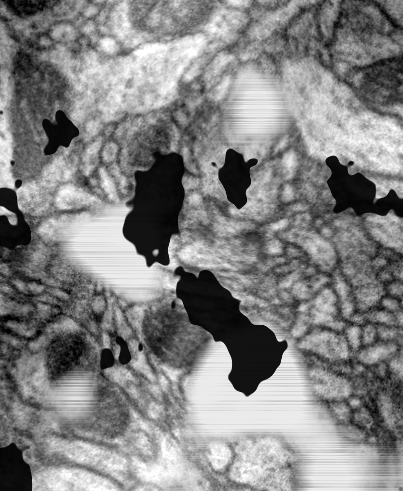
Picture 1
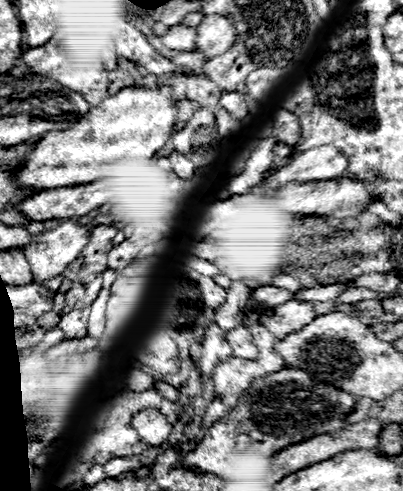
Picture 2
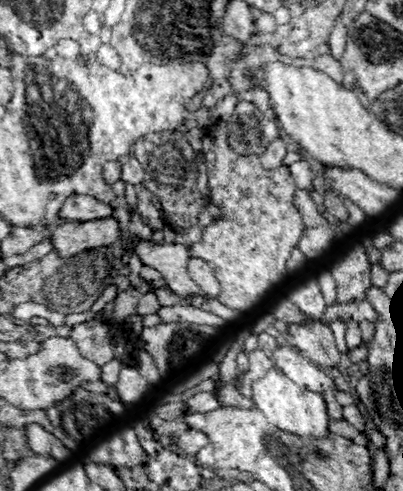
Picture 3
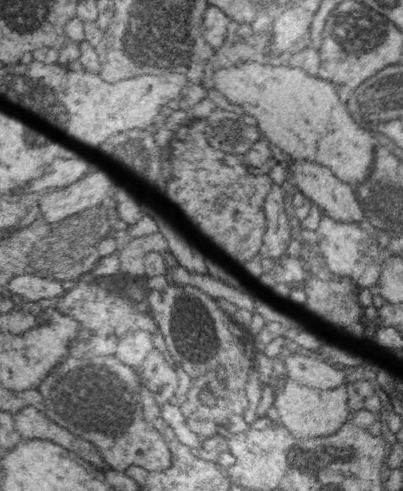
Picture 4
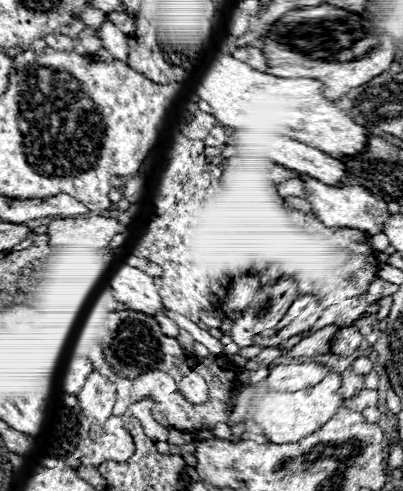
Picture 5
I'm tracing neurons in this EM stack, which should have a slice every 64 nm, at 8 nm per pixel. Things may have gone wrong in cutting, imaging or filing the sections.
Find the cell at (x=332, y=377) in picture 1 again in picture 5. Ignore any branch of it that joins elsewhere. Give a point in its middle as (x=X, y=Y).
(x=296, y=376)

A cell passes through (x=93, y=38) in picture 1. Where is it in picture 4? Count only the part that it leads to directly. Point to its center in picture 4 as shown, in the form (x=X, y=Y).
(x=67, y=55)

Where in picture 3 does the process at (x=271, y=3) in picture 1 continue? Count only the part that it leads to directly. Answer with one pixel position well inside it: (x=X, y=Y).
(x=267, y=24)

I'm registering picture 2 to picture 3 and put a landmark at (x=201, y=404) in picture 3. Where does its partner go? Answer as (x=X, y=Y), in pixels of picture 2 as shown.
(x=140, y=384)

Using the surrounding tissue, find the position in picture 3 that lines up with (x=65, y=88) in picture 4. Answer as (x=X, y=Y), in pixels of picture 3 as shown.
(x=86, y=81)

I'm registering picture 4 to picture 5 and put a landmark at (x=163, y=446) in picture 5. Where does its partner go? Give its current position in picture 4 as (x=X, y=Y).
(x=197, y=454)

